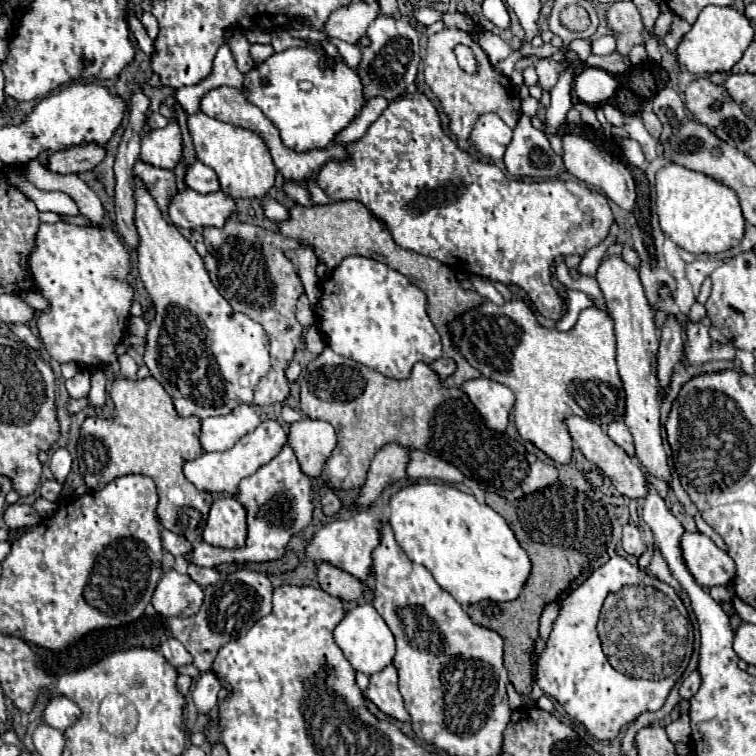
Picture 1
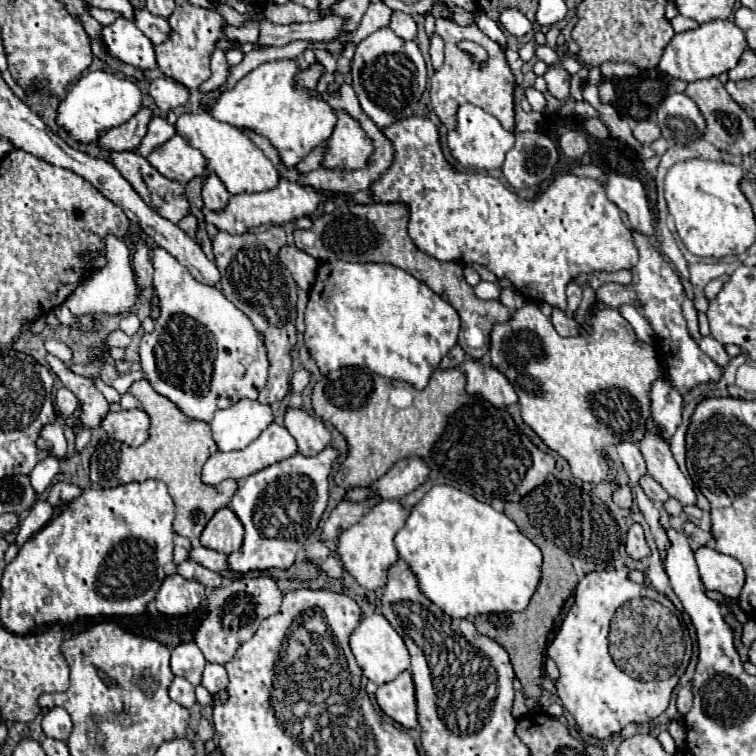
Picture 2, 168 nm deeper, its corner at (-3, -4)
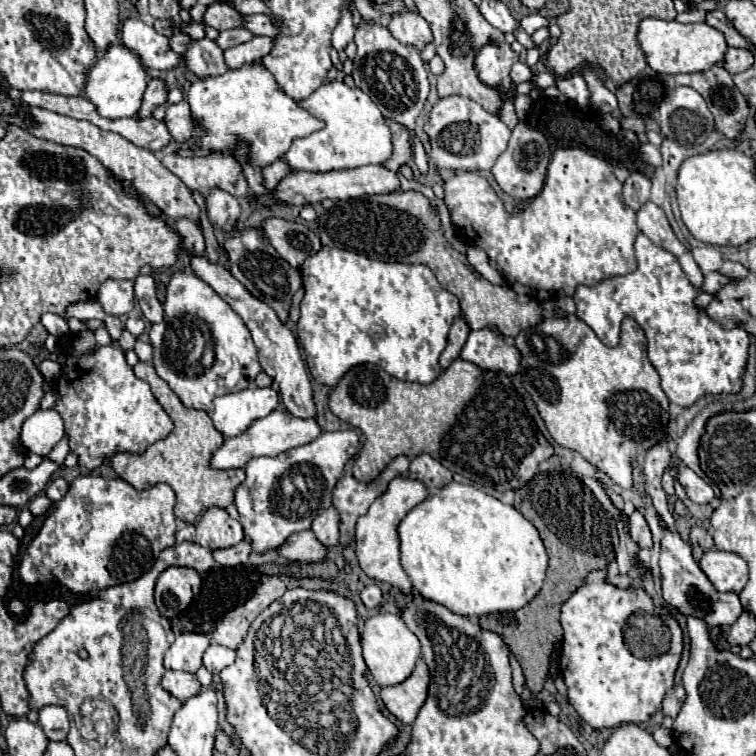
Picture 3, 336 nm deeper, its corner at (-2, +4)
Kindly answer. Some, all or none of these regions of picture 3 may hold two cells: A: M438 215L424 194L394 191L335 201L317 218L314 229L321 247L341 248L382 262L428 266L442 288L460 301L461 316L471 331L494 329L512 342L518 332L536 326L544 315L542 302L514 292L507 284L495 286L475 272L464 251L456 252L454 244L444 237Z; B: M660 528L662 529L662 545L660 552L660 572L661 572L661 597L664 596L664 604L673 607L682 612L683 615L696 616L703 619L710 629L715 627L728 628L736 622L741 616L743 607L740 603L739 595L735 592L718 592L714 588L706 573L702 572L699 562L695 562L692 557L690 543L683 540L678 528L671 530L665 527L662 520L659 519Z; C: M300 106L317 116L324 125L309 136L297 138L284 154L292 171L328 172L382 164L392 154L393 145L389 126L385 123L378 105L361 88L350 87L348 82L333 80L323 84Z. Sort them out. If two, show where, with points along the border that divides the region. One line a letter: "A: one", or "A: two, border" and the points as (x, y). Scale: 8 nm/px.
A: one
B: one
C: one

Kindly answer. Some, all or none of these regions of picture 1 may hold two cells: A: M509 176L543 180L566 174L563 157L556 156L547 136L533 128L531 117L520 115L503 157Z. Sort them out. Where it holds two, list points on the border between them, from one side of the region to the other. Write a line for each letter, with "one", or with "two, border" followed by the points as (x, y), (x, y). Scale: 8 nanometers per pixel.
A: one

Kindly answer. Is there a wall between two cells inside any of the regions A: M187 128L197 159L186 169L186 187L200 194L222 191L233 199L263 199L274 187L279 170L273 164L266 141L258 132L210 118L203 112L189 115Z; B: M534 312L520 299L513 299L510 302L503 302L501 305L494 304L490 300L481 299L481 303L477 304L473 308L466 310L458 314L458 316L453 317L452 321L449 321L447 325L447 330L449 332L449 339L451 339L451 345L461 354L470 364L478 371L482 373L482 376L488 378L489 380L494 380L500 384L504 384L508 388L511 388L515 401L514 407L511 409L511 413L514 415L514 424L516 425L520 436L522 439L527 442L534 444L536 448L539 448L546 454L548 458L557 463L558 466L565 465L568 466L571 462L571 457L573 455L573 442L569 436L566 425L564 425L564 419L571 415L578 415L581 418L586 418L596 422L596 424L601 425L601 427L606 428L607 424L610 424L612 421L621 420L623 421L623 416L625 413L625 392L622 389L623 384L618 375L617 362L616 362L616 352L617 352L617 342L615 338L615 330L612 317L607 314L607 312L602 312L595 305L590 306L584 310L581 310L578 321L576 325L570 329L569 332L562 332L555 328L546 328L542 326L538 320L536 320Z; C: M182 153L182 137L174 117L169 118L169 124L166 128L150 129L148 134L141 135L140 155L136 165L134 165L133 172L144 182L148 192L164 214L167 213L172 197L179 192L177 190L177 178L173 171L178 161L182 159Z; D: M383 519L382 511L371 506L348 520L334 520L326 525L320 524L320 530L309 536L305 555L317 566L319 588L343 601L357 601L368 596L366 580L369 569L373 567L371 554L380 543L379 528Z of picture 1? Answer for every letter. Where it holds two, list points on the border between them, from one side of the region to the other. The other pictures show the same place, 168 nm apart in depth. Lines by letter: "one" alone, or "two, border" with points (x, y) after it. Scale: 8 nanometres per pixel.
A: two, border (196, 159), (202, 161), (216, 174), (220, 190)
B: one
C: two, border (138, 159), (158, 167), (173, 170)
D: two, border (317, 567), (321, 563), (326, 562), (364, 581)

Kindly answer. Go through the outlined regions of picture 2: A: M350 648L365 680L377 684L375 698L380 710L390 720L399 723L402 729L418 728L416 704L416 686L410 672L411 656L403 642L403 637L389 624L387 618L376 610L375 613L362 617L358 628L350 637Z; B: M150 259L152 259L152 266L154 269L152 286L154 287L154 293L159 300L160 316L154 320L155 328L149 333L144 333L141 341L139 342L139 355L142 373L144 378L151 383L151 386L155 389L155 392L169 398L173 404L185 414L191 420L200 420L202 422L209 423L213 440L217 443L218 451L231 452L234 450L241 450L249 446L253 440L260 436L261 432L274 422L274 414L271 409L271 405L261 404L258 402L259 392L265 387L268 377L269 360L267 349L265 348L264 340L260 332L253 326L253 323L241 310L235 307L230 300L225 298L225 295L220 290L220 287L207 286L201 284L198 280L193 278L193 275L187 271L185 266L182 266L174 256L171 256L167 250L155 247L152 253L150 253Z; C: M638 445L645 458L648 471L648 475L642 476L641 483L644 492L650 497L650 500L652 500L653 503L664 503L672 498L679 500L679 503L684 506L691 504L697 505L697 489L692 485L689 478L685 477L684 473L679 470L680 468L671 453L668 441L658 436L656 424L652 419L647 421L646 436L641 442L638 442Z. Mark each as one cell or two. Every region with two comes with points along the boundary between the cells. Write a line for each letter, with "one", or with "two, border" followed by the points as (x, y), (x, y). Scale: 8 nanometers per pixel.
A: two, border (409, 671), (405, 670), (390, 681), (378, 686)
B: two, border (256, 400), (243, 397), (228, 407), (217, 409), (209, 423)
C: two, border (648, 475), (660, 485), (671, 497)

